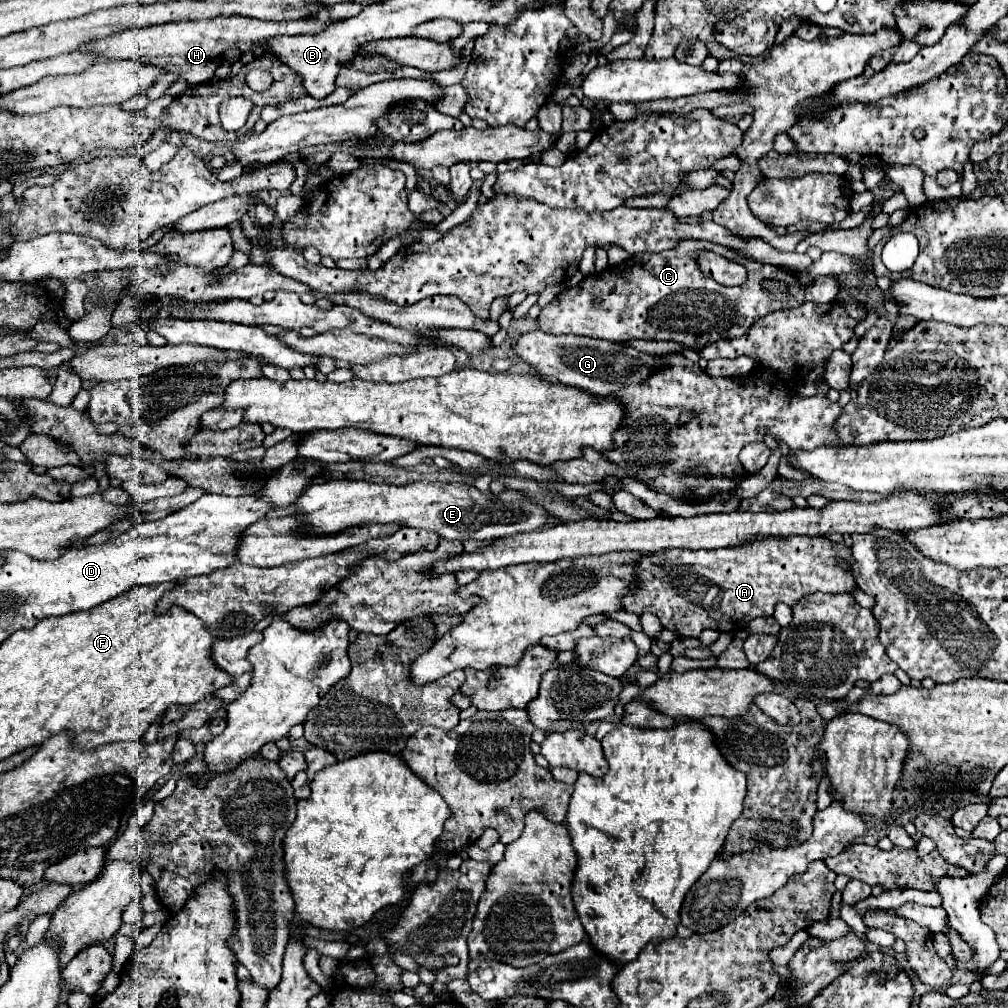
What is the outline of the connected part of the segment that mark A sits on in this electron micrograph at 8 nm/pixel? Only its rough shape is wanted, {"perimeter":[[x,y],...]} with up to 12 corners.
{"perimeter":[[827,537],[667,549],[623,601],[679,637],[855,593]]}

